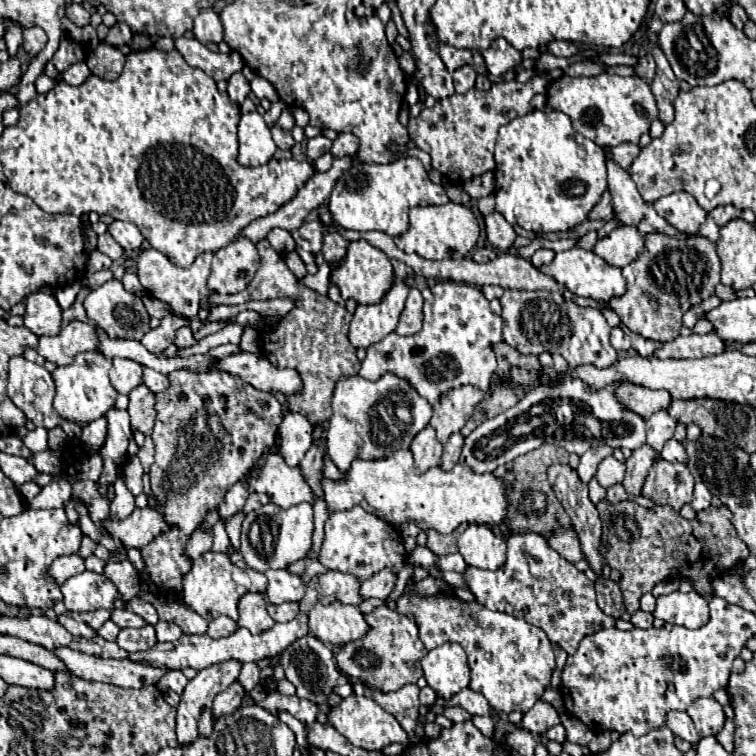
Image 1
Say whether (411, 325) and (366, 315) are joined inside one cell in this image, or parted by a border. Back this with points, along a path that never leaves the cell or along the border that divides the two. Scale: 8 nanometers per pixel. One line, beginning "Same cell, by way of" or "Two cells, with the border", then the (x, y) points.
Two cells, with the border (396, 331), (400, 319), (400, 314), (402, 314), (402, 310), (404, 310), (404, 306), (410, 291), (410, 285)

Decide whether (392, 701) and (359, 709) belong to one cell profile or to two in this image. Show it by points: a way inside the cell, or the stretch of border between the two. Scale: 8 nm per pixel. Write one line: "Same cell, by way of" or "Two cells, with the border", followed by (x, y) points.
Two cells, with the border (354, 694), (359, 697), (373, 698), (384, 710), (390, 712), (406, 731), (408, 745)

